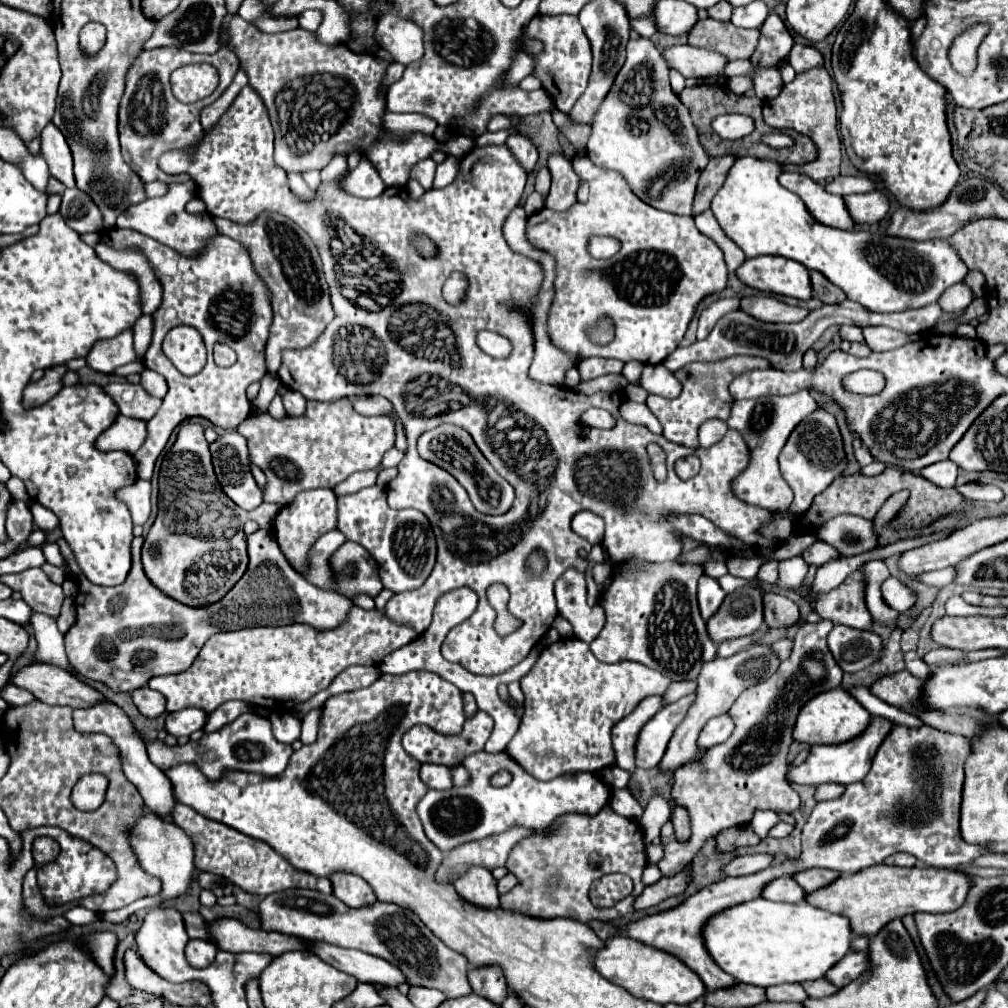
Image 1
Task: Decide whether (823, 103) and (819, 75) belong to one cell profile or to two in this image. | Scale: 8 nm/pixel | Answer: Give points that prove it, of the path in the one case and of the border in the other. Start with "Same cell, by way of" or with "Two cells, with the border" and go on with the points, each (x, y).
Same cell, by way of (826, 86)

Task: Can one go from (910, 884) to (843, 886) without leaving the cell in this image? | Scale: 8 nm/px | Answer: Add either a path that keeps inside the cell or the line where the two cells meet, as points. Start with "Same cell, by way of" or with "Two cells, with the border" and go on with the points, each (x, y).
Same cell, by way of (888, 898)

